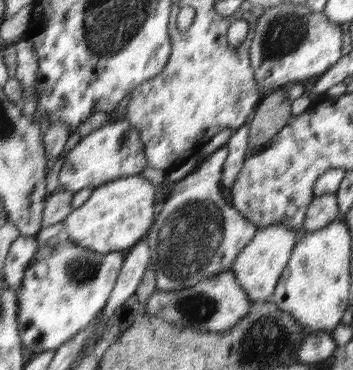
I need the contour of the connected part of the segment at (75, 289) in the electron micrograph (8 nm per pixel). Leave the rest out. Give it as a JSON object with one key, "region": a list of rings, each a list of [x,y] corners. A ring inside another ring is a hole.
{"region":[[[69,240],[60,241],[54,247],[43,246],[38,249],[31,260],[31,266],[25,270],[19,290],[16,290],[19,331],[24,347],[33,354],[55,350],[67,343],[77,332],[83,331],[95,315],[99,315],[107,306],[113,284],[116,284],[117,276],[120,276],[123,255],[124,253],[119,252],[101,254]]]}

